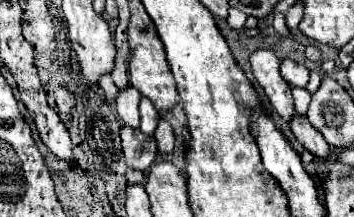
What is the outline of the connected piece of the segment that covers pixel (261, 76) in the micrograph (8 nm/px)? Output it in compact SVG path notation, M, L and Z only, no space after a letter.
M258 49L250 55L250 65L256 81L270 99L270 105L282 115L284 121L290 121L294 115L294 101L290 85L280 77L280 59L272 49Z

